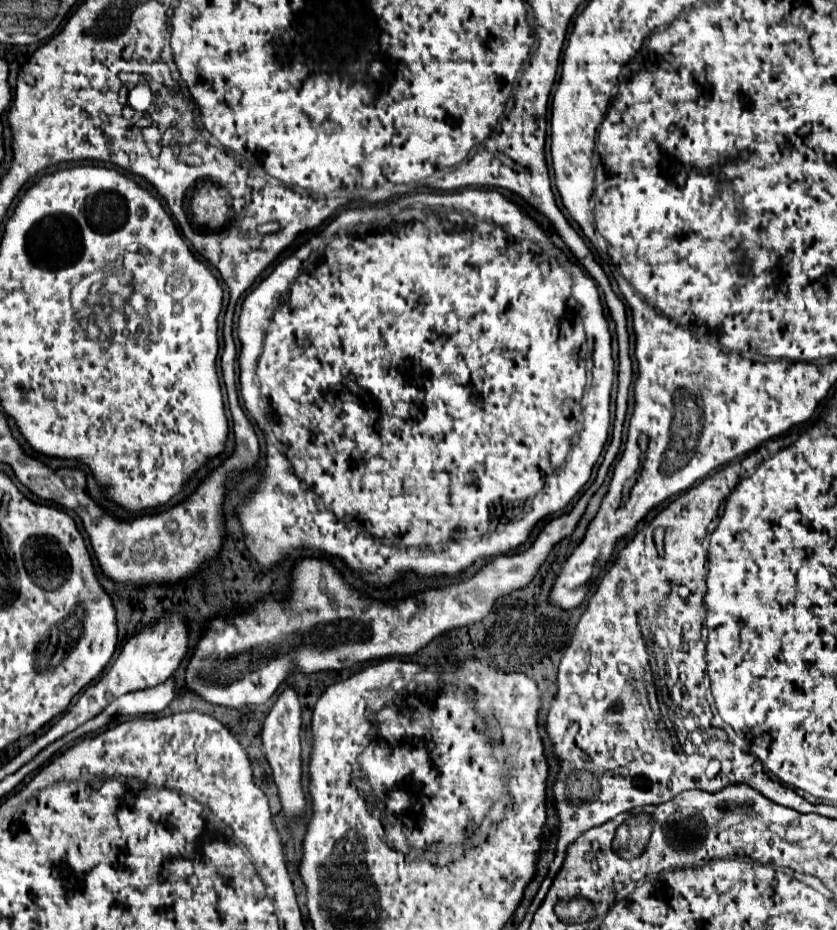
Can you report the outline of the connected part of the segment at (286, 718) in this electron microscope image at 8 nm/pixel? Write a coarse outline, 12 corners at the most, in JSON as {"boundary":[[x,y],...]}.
{"boundary":[[280,692],[262,740],[288,816],[306,810],[300,788],[302,710]]}

